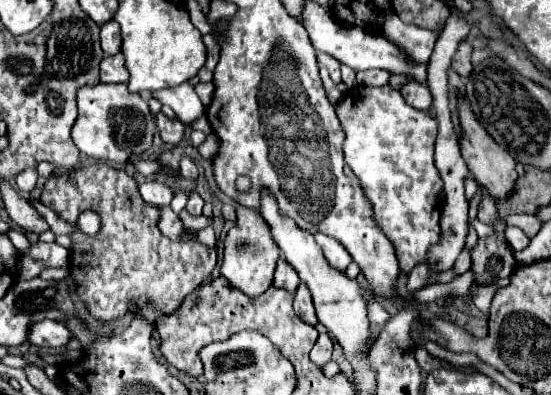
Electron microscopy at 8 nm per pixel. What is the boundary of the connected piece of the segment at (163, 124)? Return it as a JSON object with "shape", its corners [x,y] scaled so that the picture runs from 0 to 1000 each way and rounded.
{"shape":[[[287,286],[287,327],[290,327],[290,342],[298,342],[298,357],[301,362],[323,362],[338,332],[341,316],[327,311],[323,301],[305,301],[298,286]]]}

